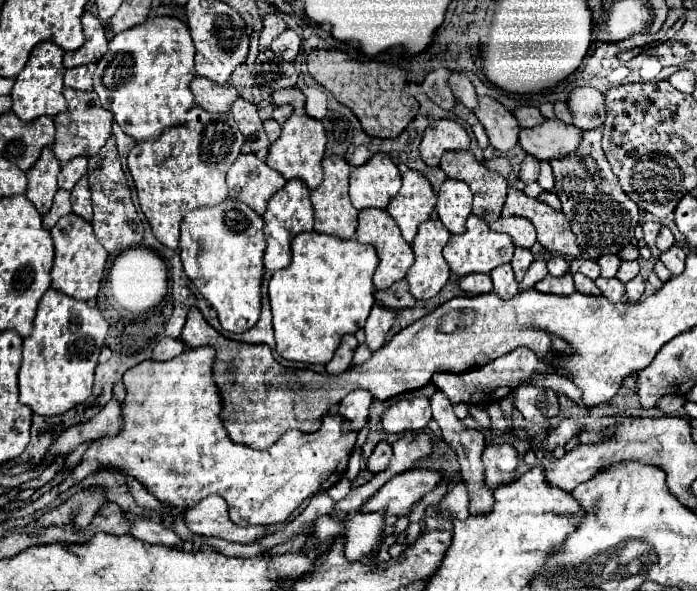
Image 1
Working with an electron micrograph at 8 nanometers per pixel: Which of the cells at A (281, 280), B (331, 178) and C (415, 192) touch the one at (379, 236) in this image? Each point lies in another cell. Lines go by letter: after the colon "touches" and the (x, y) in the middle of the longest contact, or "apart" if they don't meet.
A: touches (377, 256)
B: touches (357, 224)
C: touches (397, 226)

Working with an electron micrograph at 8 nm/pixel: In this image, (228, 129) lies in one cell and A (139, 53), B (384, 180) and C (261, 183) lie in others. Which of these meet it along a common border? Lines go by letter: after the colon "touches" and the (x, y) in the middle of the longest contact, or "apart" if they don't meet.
A: touches (167, 127)
B: apart
C: touches (226, 174)

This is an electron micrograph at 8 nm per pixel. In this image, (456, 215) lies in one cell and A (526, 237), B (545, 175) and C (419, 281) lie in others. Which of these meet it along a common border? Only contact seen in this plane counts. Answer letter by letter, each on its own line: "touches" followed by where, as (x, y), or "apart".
A: apart
B: apart
C: touches (444, 225)

